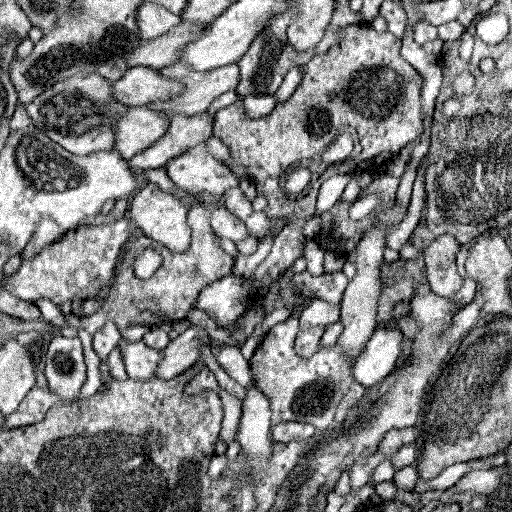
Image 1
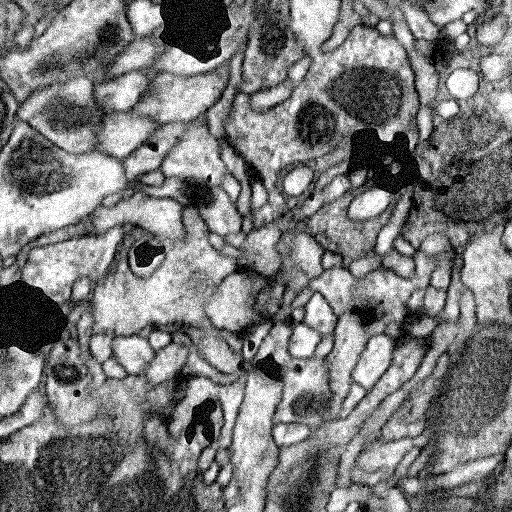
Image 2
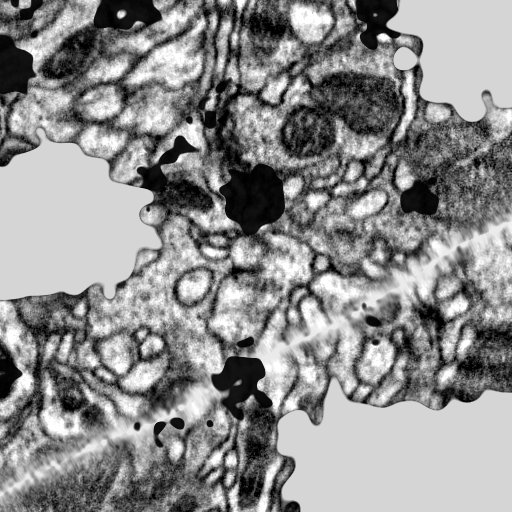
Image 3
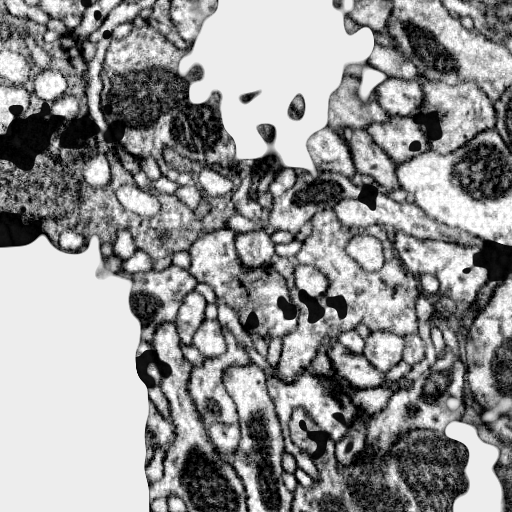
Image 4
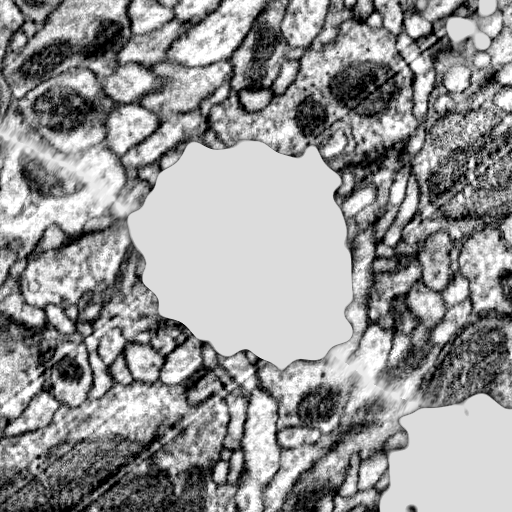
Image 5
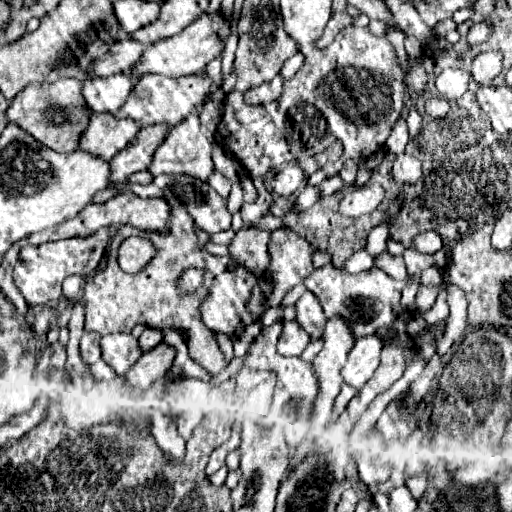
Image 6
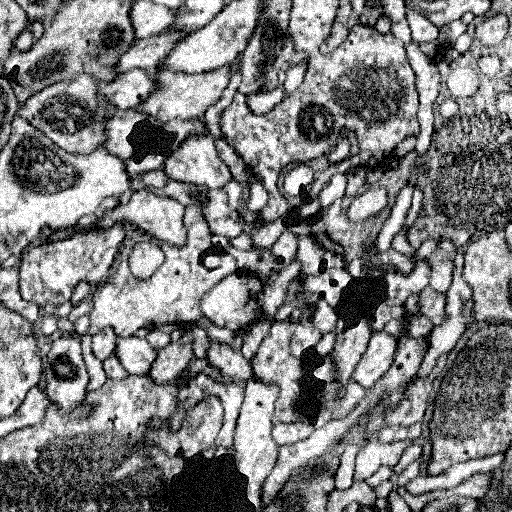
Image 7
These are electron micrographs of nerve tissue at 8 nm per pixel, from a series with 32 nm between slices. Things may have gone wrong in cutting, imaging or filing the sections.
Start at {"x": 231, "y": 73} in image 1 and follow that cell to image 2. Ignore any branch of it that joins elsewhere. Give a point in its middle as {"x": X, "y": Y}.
{"x": 173, "y": 98}

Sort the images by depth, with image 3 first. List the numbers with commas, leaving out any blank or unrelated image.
3, 4, 6, 2, 7, 5, 1

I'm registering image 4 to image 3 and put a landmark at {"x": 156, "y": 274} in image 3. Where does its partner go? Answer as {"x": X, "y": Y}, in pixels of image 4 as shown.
{"x": 347, "y": 270}

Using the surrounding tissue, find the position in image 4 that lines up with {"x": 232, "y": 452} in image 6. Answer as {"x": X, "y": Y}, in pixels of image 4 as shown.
{"x": 289, "y": 452}

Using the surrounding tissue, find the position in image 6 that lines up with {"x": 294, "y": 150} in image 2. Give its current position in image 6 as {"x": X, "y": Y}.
{"x": 284, "y": 149}

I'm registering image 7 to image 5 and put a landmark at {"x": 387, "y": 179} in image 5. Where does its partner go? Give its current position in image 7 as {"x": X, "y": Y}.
{"x": 393, "y": 183}

